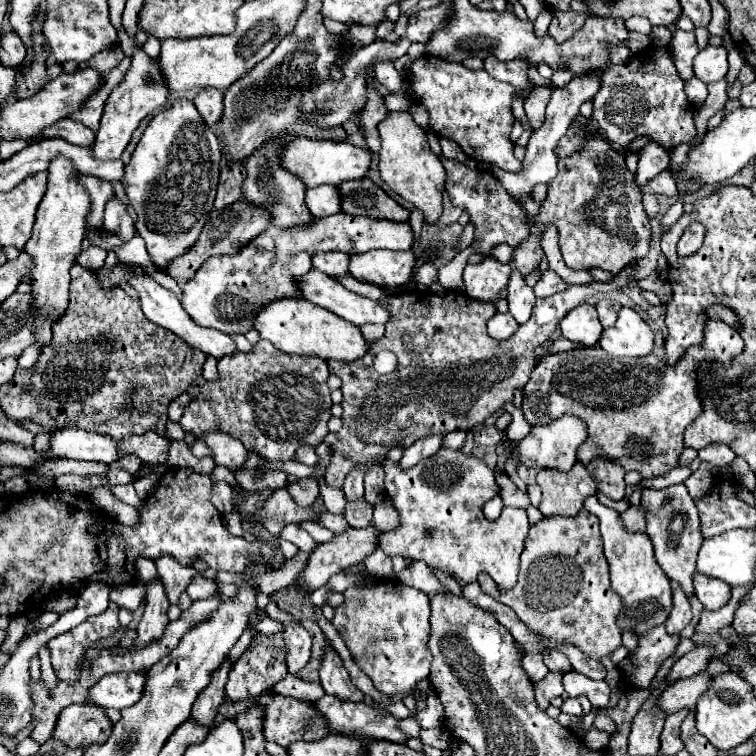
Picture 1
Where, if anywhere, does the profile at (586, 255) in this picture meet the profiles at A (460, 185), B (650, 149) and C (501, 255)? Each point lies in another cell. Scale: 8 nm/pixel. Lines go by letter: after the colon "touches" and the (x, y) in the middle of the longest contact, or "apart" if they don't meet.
A: touches (527, 234)
B: touches (636, 181)
C: touches (514, 254)

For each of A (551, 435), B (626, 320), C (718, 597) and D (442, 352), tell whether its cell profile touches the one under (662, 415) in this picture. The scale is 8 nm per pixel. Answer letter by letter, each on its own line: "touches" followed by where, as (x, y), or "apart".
A: touches (575, 417)
B: touches (608, 353)
C: apart
D: touches (529, 376)

